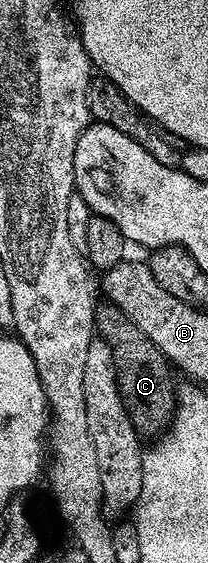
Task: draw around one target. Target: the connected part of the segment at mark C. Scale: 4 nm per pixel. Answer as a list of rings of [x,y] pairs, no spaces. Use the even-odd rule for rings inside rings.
[[[98,303],[95,332],[113,351],[113,365],[117,367],[117,388],[138,436],[160,437],[172,422],[177,406],[178,385],[173,384],[174,369],[157,349],[155,342],[151,342],[151,338],[147,338],[147,334],[143,334],[143,330],[139,330],[139,326],[135,326],[135,322],[131,322],[131,318],[127,318],[127,314],[123,314],[123,310],[113,304]]]

